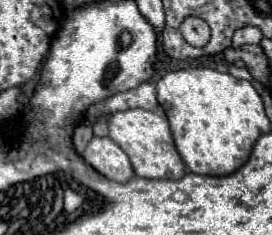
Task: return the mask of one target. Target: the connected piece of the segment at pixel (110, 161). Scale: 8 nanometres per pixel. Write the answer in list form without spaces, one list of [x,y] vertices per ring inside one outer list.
[[[93,137],[83,153],[83,159],[111,181],[125,183],[133,177],[133,167],[125,151],[109,137]]]

